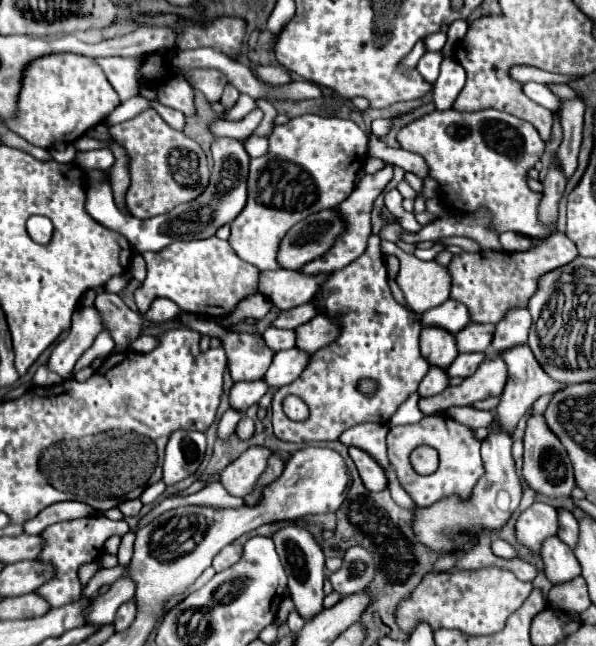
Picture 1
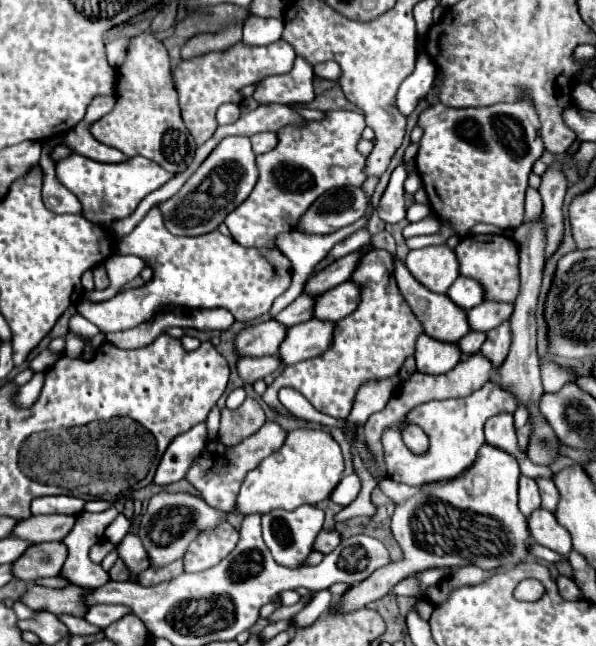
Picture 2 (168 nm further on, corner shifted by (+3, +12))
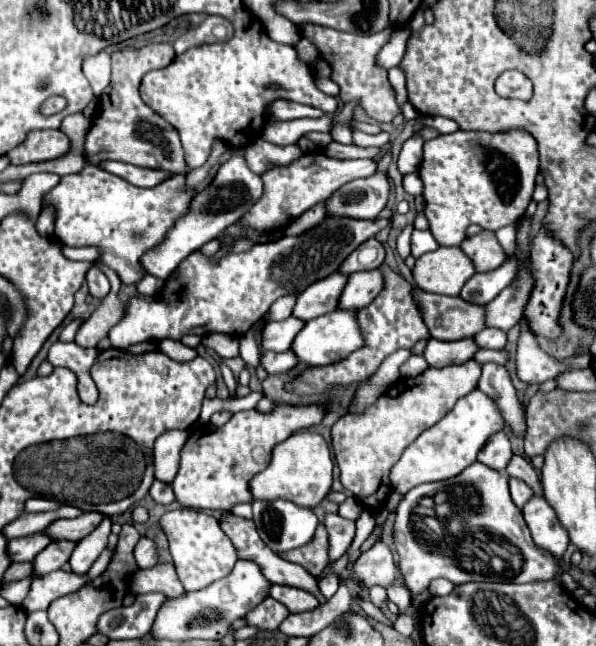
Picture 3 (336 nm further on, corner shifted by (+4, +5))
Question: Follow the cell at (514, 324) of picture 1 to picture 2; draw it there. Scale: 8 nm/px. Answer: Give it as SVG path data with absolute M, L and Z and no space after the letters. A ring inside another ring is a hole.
M504 322L500 328L488 332L488 340L482 344L480 354L484 352L484 356L490 360L494 370L498 370L508 356L508 348L510 348L510 328L508 322Z

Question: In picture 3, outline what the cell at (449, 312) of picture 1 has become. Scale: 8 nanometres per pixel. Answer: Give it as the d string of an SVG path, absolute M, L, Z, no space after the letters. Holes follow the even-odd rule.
M509 257L499 269L489 271L489 273L473 275L465 283L459 297L463 301L471 301L471 303L477 303L477 305L487 305L513 281L515 269L517 269L517 261L515 261L515 257Z

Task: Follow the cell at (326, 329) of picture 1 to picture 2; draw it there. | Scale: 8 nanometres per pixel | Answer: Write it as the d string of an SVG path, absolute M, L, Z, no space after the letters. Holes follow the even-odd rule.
M354 280L342 282L340 286L324 292L314 308L316 318L338 322L348 316L360 304L360 286Z

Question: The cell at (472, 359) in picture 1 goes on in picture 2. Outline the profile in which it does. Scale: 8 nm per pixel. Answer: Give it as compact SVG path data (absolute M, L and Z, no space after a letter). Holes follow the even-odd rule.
M468 332L458 344L460 344L460 348L462 348L462 352L464 354L474 354L474 352L478 352L480 350L480 346L484 344L484 340L486 340L486 332Z

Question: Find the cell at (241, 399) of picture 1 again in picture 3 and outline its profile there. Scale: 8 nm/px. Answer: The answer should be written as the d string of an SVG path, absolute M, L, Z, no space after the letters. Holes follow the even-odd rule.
M265 351L261 355L261 367L271 375L271 373L283 373L289 371L291 367L297 365L297 357L293 351L285 351L285 353L273 353L273 351Z

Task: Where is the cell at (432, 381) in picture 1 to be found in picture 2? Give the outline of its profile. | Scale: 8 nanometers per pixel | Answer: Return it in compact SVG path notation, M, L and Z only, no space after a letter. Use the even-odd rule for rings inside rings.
M422 334L416 342L416 368L424 374L444 374L452 370L460 358L460 346L456 342L440 342Z

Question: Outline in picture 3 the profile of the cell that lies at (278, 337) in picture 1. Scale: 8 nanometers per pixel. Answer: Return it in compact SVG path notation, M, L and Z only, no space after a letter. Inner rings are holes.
M341 273L329 275L327 279L319 279L319 283L311 283L307 291L303 291L297 297L297 305L293 309L293 315L311 321L315 317L321 317L337 307L337 299L347 283L347 277Z

